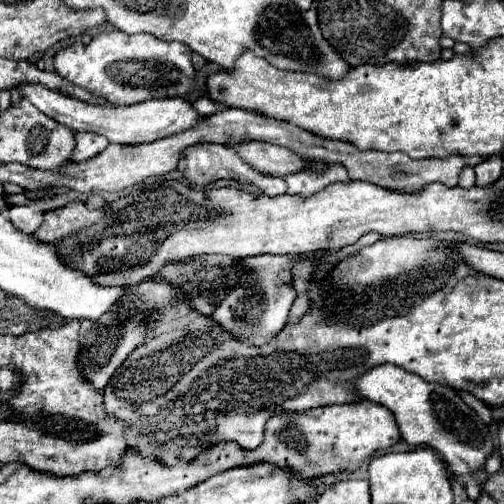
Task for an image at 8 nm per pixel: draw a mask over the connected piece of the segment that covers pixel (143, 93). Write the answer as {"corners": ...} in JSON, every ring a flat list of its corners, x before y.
{"corners":[[102,31,88,45,74,43,54,55,54,71,74,87,104,97,108,105,132,105,150,99,186,97,196,87,192,51,178,41,162,41,154,35,126,35]]}

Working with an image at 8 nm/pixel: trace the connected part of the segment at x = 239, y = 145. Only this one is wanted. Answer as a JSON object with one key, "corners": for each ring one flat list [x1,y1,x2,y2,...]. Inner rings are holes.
{"corners":[[234,141,234,143,226,143,226,147,234,149,234,153,242,157,242,161,254,165,254,169,258,169,260,173,272,177,294,173,302,169,302,165,306,165,306,157,300,157,290,149,268,145,262,141]]}

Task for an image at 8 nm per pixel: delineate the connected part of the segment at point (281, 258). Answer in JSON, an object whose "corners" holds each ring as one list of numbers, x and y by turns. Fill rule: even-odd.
{"corners":[[258,255,242,259,242,265,250,271,250,277,246,277,246,281,236,291,232,291,220,307,216,307,212,317,218,321,218,327,246,345,260,347,270,343,270,339,274,339,286,325,288,311,296,299,290,277,292,261,292,255]]}

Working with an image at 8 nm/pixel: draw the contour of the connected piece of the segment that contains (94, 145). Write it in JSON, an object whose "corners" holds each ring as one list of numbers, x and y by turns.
{"corners":[[76,133,76,147,72,153,72,161,86,161,98,155,108,145,106,137,96,133]]}

